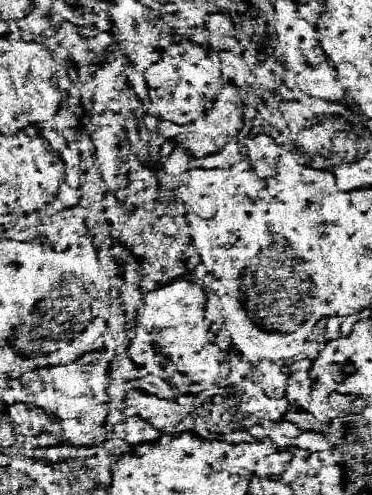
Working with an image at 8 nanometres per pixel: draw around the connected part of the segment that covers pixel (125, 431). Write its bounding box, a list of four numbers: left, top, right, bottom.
[120,416,162,446]

